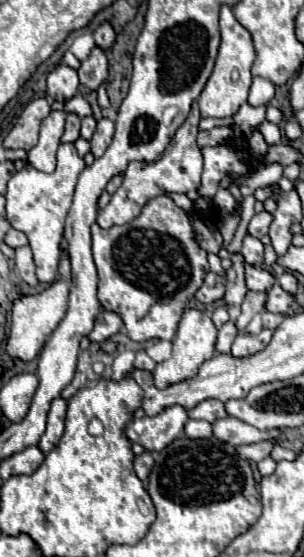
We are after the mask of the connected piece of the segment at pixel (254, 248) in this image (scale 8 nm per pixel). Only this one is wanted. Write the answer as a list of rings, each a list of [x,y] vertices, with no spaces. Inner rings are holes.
[[[247,235],[243,239],[243,247],[241,247],[241,255],[245,259],[245,263],[251,265],[259,265],[263,263],[263,243],[251,235]]]

